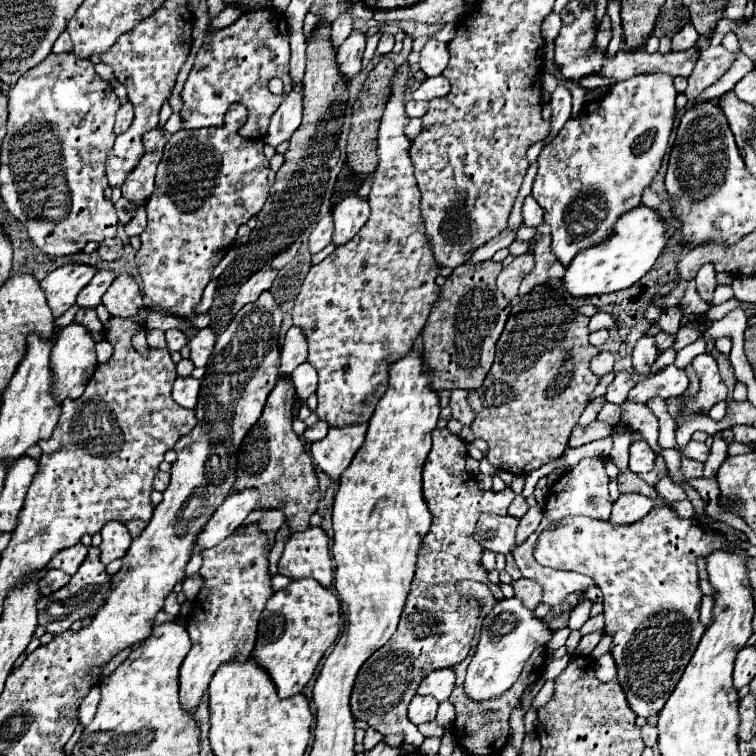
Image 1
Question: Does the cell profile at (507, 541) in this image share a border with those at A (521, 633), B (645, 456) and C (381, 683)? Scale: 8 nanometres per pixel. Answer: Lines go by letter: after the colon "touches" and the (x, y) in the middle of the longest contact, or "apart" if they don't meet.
A: apart
B: apart
C: touches (476, 523)

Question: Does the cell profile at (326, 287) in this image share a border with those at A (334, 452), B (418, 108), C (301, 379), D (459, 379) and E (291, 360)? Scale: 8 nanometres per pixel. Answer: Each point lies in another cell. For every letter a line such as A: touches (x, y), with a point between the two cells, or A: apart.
A: touches (348, 425)
B: touches (405, 111)
C: touches (316, 372)
D: touches (431, 309)
E: touches (303, 339)

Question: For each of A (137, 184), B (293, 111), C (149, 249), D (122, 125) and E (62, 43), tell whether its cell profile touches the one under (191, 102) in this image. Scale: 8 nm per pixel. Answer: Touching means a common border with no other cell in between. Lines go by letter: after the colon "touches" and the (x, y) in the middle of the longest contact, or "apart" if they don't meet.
A: apart
B: touches (275, 110)
C: touches (223, 123)
D: apart
E: apart

